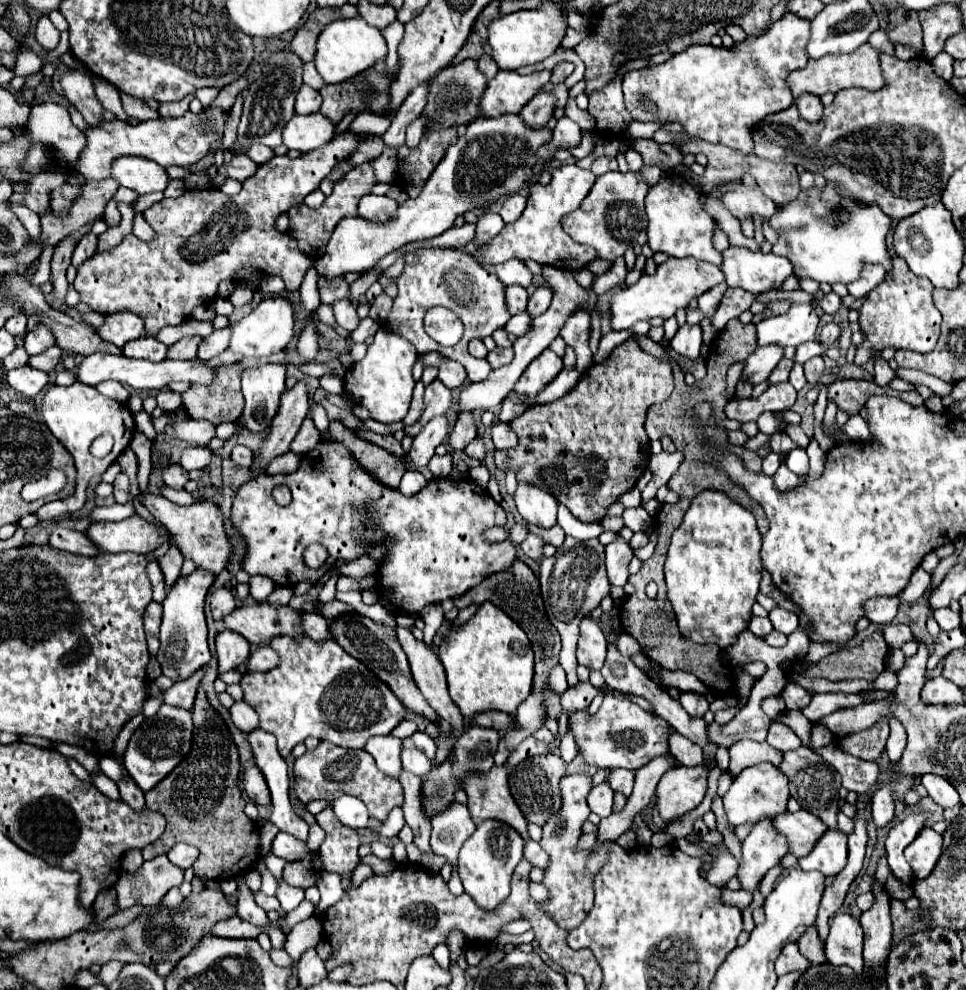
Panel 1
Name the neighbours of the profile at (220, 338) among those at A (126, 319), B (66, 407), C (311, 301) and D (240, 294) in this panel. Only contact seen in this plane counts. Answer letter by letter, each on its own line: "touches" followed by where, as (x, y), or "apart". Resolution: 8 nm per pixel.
A: apart
B: apart
C: apart
D: apart

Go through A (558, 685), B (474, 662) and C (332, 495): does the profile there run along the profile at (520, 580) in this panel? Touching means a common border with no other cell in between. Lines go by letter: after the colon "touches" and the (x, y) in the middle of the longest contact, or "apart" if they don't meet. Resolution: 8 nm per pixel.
A: touches (550, 673)
B: touches (522, 630)
C: touches (484, 579)

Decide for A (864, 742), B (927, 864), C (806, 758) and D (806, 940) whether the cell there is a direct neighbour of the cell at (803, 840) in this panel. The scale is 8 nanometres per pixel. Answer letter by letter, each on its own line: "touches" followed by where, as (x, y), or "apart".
A: apart
B: apart
C: touches (816, 816)
D: apart

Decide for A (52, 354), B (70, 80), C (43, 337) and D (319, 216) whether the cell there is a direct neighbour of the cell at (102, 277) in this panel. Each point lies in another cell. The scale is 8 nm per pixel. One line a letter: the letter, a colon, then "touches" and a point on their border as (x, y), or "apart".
A: apart
B: apart
C: apart
D: touches (298, 246)

